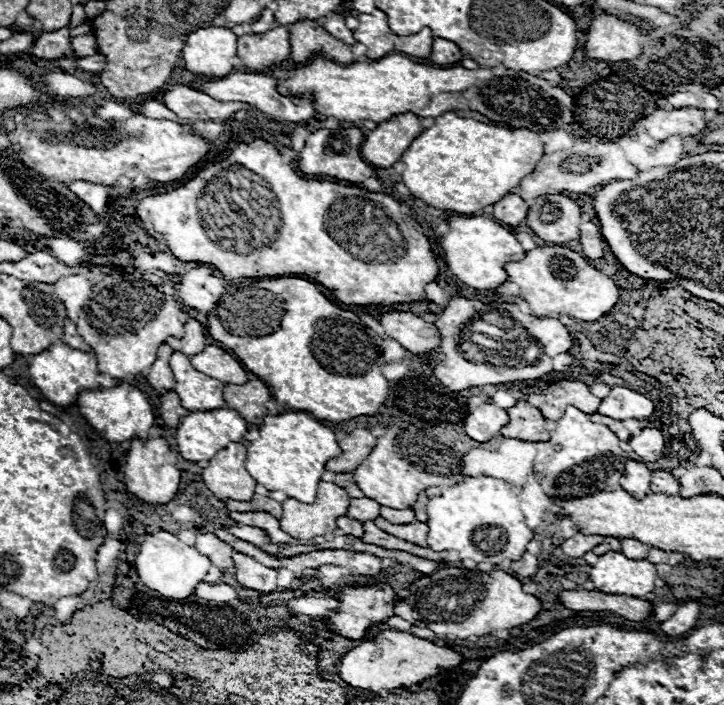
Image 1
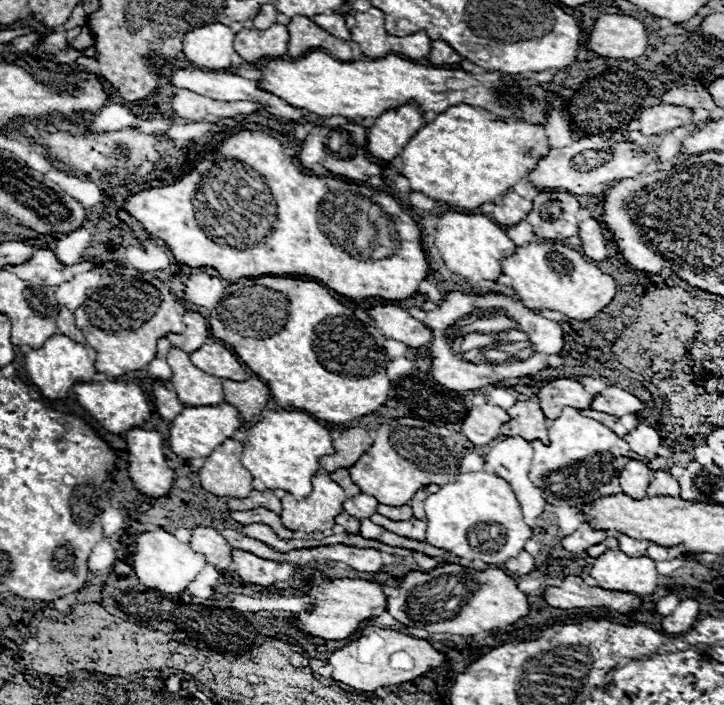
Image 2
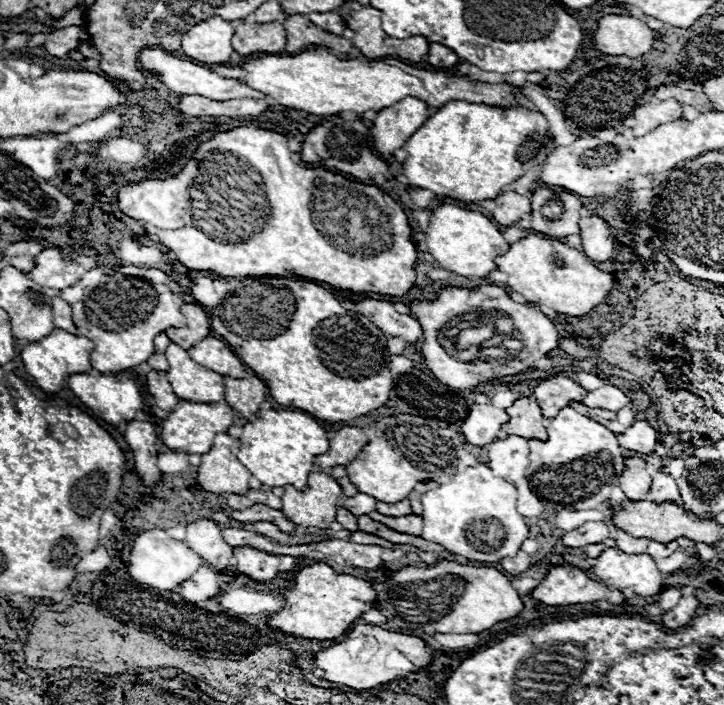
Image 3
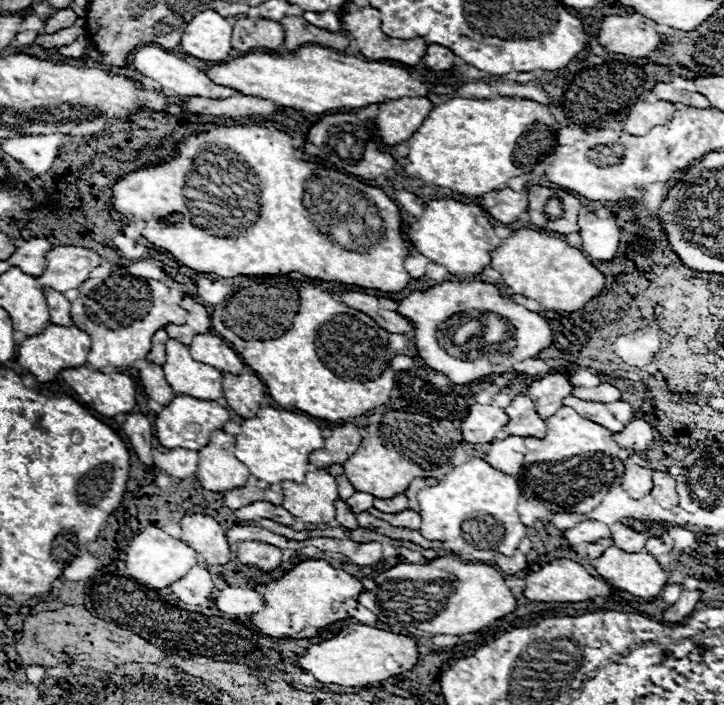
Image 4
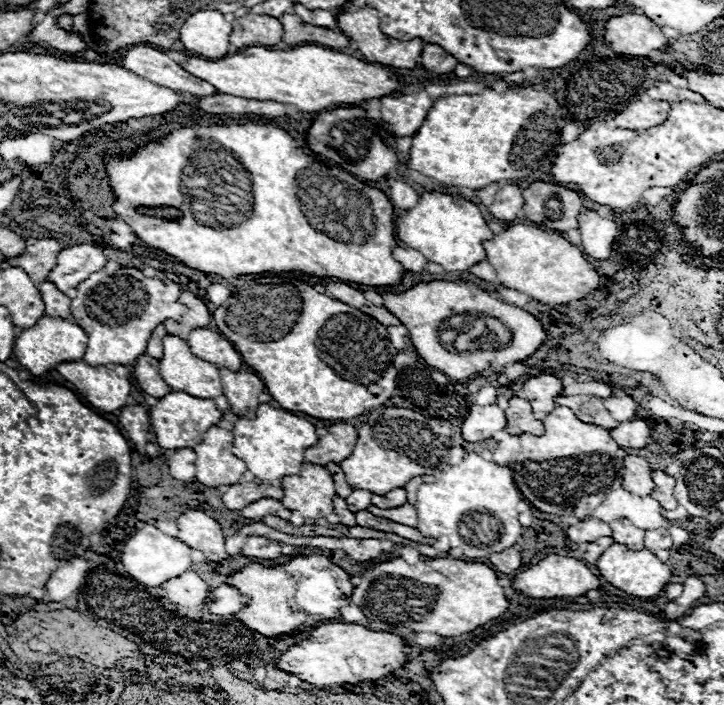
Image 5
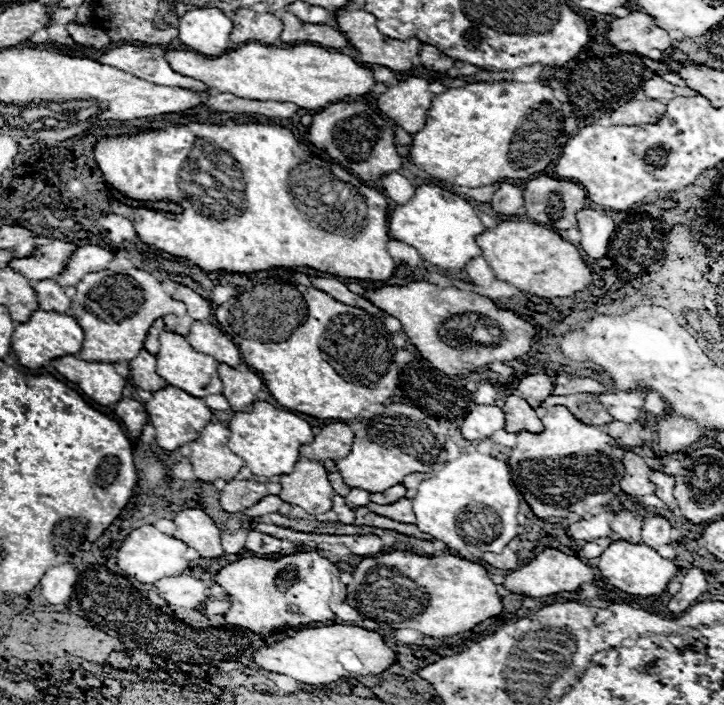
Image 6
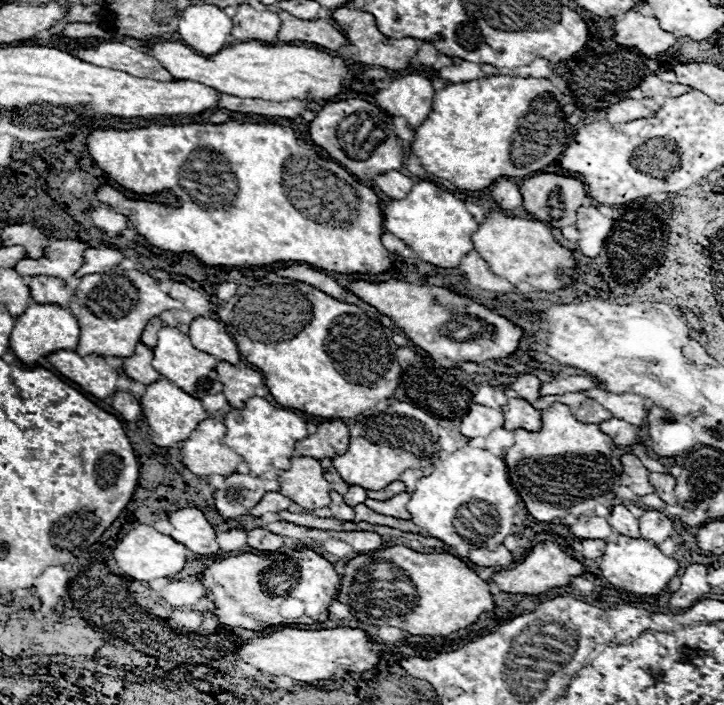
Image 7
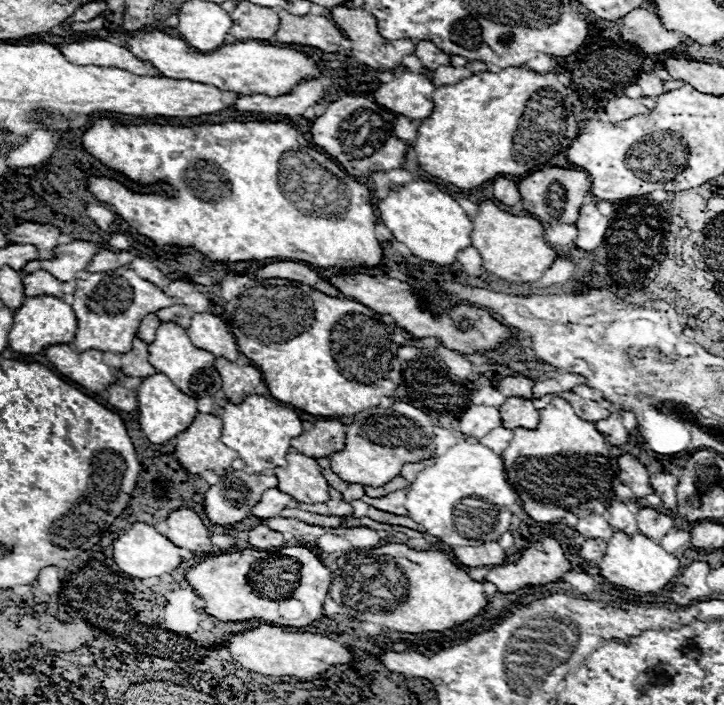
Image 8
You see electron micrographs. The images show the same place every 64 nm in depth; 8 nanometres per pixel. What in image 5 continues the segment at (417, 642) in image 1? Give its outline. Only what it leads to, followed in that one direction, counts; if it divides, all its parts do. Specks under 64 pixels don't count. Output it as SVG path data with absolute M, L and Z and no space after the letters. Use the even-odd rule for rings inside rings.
M320 624L310 632L310 636L286 648L278 658L274 658L274 664L278 670L296 674L300 680L316 686L356 684L384 678L396 668L402 668L406 662L402 652L404 646L406 644L400 636L374 632L358 624Z

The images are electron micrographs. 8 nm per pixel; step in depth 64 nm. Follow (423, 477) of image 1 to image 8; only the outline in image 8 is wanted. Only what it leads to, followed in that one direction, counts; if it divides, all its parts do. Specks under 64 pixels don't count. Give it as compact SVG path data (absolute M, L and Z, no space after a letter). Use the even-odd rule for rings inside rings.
M360 424L346 426L346 444L344 450L332 452L330 456L332 470L346 482L358 482L362 486L382 486L394 476L400 474L404 462L424 460L420 452L412 452L412 448L400 448L400 444L376 444L376 440L368 440L368 436L360 436Z

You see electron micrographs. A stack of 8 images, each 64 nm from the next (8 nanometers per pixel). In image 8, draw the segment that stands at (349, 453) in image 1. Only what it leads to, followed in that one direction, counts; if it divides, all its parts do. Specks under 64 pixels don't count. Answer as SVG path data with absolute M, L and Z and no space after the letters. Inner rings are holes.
M318 420L310 432L302 432L292 440L292 448L310 458L330 456L344 448L346 426L340 420Z

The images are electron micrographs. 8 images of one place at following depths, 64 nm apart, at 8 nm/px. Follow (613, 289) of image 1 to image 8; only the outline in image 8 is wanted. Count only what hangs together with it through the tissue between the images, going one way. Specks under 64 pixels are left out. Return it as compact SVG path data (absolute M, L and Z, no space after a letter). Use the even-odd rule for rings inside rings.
M492 200L478 204L478 214L472 218L472 246L478 250L484 268L508 282L536 282L554 264L556 252L544 242L544 228L536 218L514 216L500 210Z

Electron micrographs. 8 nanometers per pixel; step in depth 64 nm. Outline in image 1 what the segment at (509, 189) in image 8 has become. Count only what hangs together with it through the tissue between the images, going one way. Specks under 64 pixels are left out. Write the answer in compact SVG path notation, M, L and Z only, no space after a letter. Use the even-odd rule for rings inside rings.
M508 194L500 202L494 204L494 218L498 222L516 226L526 220L528 210L530 210L530 206L518 194Z

